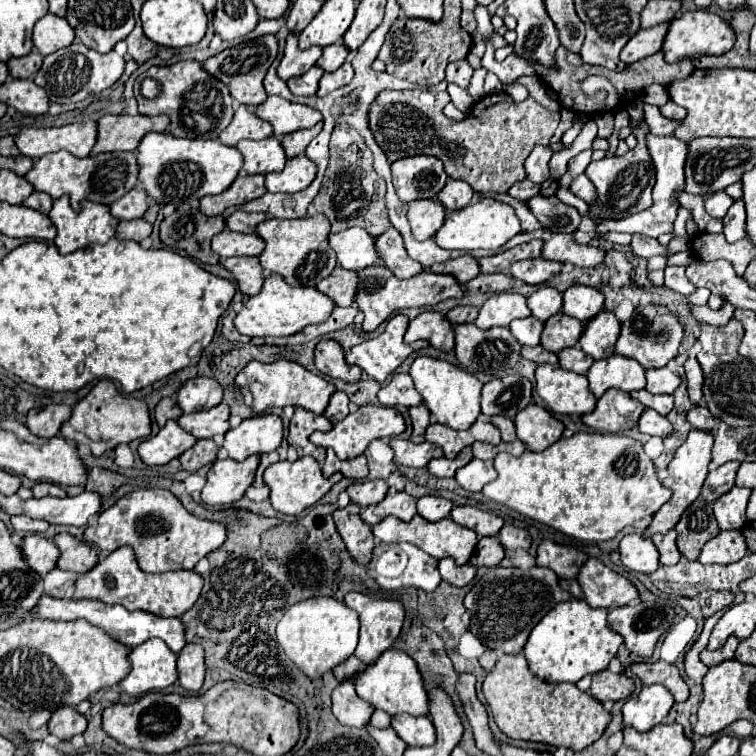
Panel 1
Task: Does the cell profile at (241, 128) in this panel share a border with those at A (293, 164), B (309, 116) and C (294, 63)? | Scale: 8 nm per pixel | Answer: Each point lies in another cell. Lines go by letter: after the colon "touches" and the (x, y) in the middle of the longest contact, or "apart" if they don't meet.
A: apart
B: touches (264, 121)
C: apart

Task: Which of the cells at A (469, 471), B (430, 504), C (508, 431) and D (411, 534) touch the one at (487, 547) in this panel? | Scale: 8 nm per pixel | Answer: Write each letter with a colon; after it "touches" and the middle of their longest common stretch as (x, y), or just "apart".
A: apart
B: apart
C: apart
D: touches (473, 551)

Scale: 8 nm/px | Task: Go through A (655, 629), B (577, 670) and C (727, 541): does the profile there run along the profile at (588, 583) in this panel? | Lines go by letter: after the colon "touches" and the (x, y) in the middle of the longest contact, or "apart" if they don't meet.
A: touches (624, 604)
B: touches (592, 606)
C: apart

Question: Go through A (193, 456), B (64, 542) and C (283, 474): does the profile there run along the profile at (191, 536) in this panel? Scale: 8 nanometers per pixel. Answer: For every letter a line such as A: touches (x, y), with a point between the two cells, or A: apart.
A: apart
B: touches (91, 544)
C: apart

